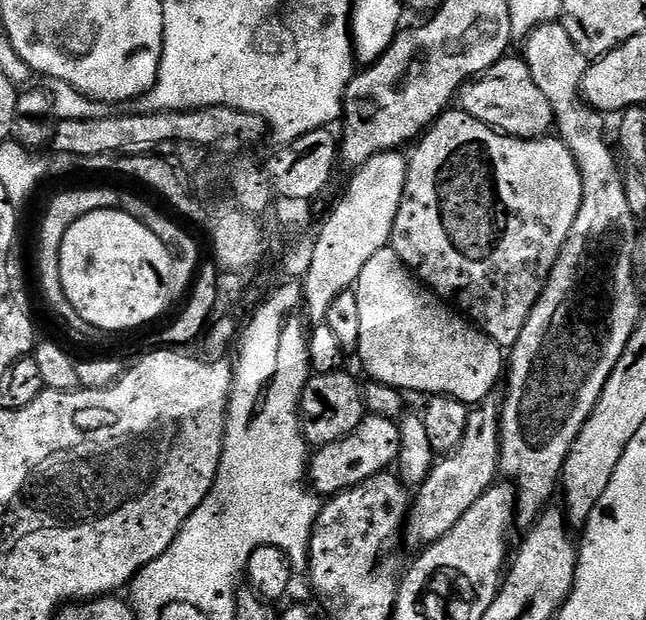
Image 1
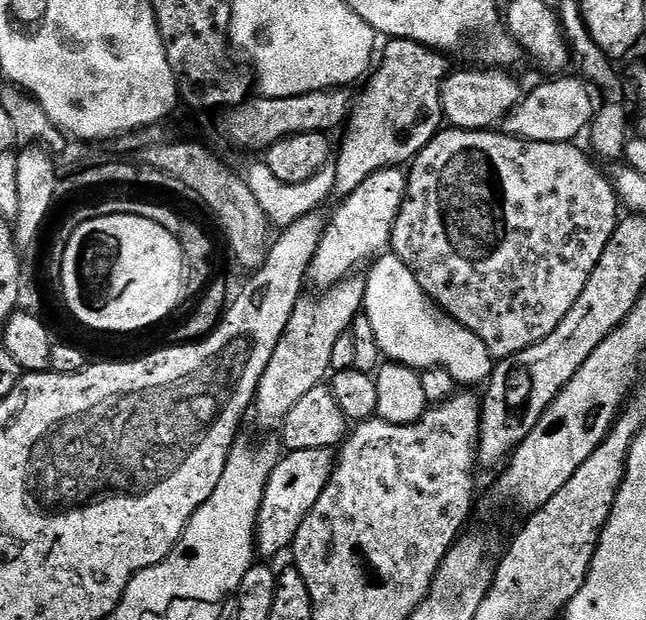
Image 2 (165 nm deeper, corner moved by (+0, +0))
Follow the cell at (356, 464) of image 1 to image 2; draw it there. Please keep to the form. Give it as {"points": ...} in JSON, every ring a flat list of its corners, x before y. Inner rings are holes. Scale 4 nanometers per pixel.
{"points":[[330,448,288,452,277,459,266,482,262,506,256,519,256,546,261,557,276,556,291,549,298,526,302,526,306,514,314,510,314,502,318,502,322,490,326,490,326,482,330,482,335,467,336,456]]}

